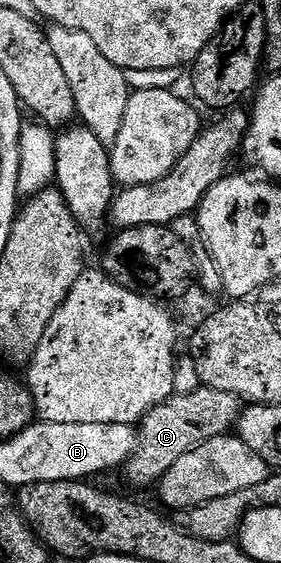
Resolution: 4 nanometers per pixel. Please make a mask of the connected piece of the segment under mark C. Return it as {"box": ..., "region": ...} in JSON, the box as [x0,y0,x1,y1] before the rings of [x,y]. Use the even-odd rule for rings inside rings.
{"box":[123,387,243,485],"region":[[[204,387],[187,395],[174,393],[163,403],[155,406],[139,423],[137,449],[125,462],[123,474],[133,485],[153,485],[160,482],[177,460],[187,451],[199,447],[216,437],[226,436],[241,417],[243,402],[240,397],[227,391],[215,391]]]}

